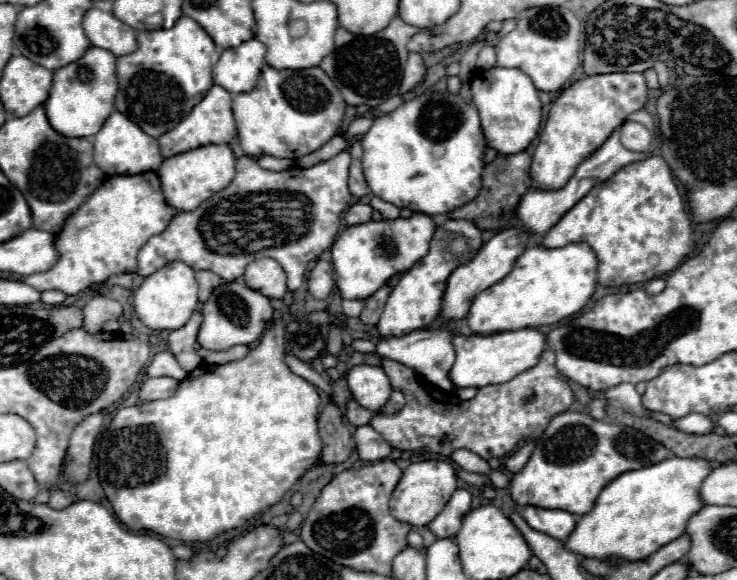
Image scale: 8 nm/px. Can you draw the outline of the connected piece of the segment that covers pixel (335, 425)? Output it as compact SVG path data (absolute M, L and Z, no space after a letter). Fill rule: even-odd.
M328 403L320 417L318 417L318 427L320 427L320 437L322 437L322 453L320 453L320 461L330 465L330 463L342 463L348 459L348 455L352 453L352 435L350 429L344 423L344 415L338 409L336 403Z

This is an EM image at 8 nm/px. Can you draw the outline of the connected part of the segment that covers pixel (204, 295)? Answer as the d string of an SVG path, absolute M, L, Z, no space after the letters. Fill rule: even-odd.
M196 271L196 281L200 285L200 291L198 291L200 301L206 301L210 297L210 293L222 283L222 279L212 271Z

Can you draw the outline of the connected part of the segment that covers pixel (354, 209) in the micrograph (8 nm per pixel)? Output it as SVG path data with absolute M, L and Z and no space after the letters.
M354 203L348 211L346 211L346 225L358 225L358 223L366 223L372 219L372 207L364 205L364 203Z

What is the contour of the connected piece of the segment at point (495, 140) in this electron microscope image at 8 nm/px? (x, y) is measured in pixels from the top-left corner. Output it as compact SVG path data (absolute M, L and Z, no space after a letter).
M492 67L486 71L478 71L472 77L470 87L472 87L472 103L480 113L488 147L494 147L504 155L524 151L538 135L542 121L542 103L538 99L538 89L534 87L532 79L520 69Z

